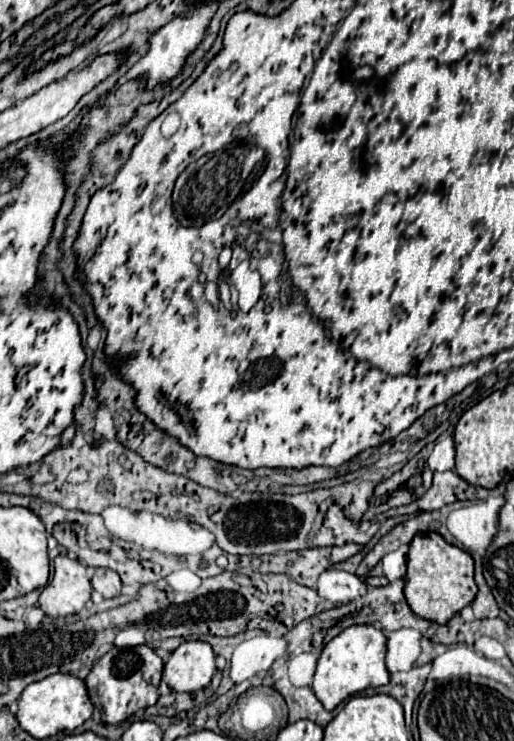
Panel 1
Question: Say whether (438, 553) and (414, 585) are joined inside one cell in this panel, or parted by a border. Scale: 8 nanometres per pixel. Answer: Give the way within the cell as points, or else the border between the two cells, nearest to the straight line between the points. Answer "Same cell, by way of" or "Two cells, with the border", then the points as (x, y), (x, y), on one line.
Same cell, by way of (434, 581)

